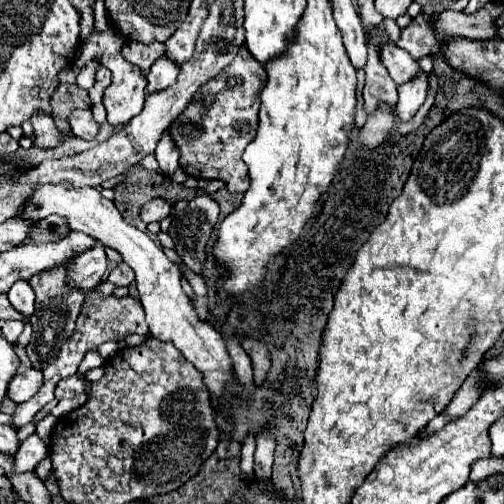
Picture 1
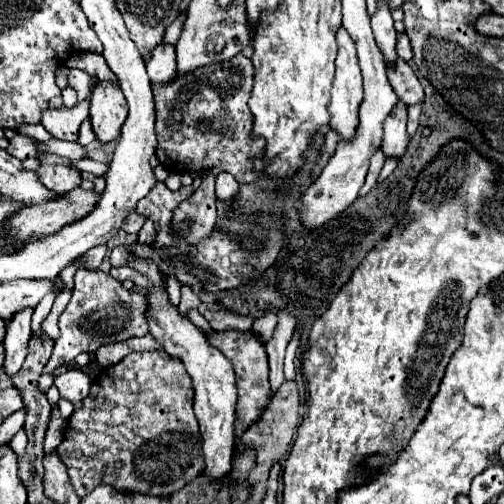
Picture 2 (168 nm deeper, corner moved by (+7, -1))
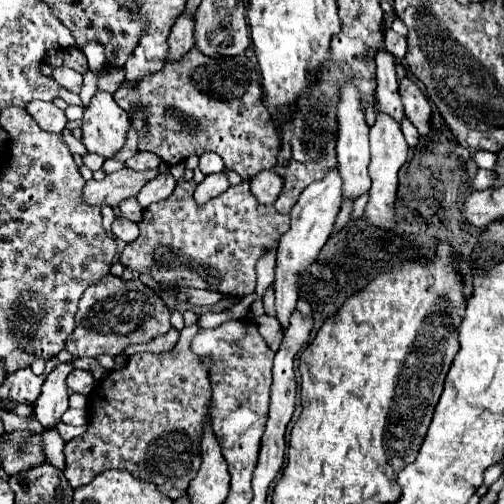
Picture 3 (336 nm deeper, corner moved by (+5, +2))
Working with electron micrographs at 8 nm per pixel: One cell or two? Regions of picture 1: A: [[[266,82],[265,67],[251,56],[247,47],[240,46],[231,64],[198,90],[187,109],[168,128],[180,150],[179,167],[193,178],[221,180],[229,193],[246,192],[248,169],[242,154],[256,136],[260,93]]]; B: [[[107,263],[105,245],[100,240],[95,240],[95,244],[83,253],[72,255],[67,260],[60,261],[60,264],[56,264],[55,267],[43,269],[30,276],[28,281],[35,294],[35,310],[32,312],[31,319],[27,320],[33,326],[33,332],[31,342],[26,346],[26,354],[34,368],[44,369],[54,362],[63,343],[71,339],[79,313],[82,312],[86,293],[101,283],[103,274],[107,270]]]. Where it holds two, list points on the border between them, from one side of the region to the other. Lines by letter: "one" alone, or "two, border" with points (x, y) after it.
A: one
B: two, border (76, 255), (69, 266), (69, 281), (85, 293)

